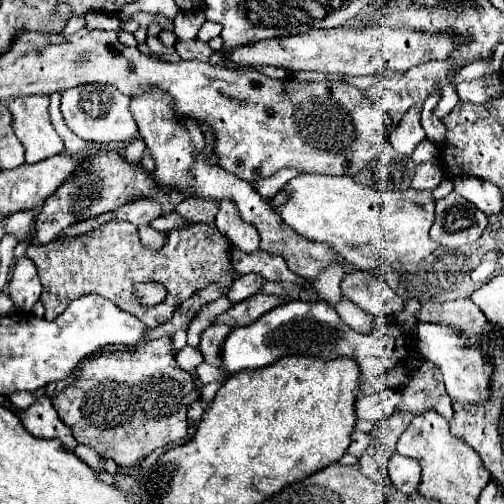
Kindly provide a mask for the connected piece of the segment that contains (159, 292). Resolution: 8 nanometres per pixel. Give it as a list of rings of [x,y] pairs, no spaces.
[[[144,282],[144,284],[136,286],[134,294],[142,306],[158,306],[166,298],[164,286],[160,286],[156,282]]]

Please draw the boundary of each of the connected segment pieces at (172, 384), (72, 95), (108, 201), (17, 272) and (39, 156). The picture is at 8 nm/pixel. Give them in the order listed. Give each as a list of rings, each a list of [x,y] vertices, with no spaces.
[[[156,338],[144,341],[128,350],[102,350],[84,360],[78,376],[66,390],[52,398],[60,420],[72,430],[78,444],[84,444],[98,452],[102,458],[112,458],[118,466],[134,466],[144,460],[156,448],[176,444],[186,436],[186,410],[200,398],[200,390],[194,384],[196,376],[178,368],[174,360],[174,346],[170,338]]]
[[[84,84],[72,90],[62,92],[62,114],[66,120],[66,126],[80,136],[82,140],[90,142],[128,142],[138,134],[138,126],[130,114],[130,98],[126,94],[120,94],[114,86],[104,84]]]
[[[100,150],[96,154],[88,154],[78,160],[78,166],[72,172],[72,178],[68,178],[68,182],[62,182],[58,186],[56,194],[52,194],[52,198],[48,198],[48,202],[44,202],[40,214],[36,216],[36,234],[34,234],[32,244],[48,244],[48,242],[56,240],[64,228],[68,228],[76,222],[112,212],[116,208],[120,208],[128,202],[140,200],[140,198],[158,202],[162,206],[162,216],[166,216],[186,196],[168,194],[168,190],[160,190],[160,186],[156,186],[156,182],[152,182],[152,176],[140,164],[128,162],[120,150],[110,150],[110,152]]]
[[[20,258],[14,266],[14,276],[12,282],[8,284],[8,294],[14,302],[14,306],[20,312],[30,312],[34,302],[38,302],[42,292],[42,284],[36,272],[36,266],[32,264],[30,258]]]
[[[42,94],[8,100],[16,136],[26,148],[26,162],[40,162],[64,150],[64,144],[50,122],[48,104],[50,96]]]

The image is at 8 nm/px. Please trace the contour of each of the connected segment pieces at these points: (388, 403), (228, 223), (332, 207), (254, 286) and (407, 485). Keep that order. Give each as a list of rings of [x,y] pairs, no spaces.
[[[390,388],[380,394],[358,396],[356,398],[356,414],[358,414],[358,418],[364,418],[364,420],[382,422],[388,416],[392,416],[392,412],[396,410],[400,400],[402,400],[402,392],[390,390]]]
[[[220,202],[220,212],[216,216],[216,226],[218,230],[242,252],[256,252],[258,250],[258,232],[254,226],[248,226],[236,206],[232,202]]]
[[[300,174],[284,188],[290,200],[276,208],[282,220],[300,236],[330,244],[344,262],[358,270],[372,270],[396,262],[414,264],[438,248],[428,234],[434,222],[434,198],[426,190],[384,192],[356,184],[352,178],[320,174]]]
[[[244,274],[232,282],[232,286],[228,288],[228,298],[232,302],[242,302],[242,300],[254,296],[256,292],[260,292],[262,282],[264,282],[264,278],[260,278],[260,274]]]
[[[394,454],[390,458],[390,464],[388,464],[388,472],[390,472],[390,478],[394,482],[394,486],[406,494],[414,494],[418,490],[418,484],[420,484],[420,464],[412,458],[406,458],[402,454]]]

